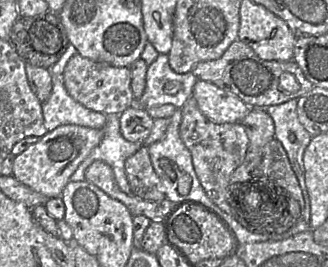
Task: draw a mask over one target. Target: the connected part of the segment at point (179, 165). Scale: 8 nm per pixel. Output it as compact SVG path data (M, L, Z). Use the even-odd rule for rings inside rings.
M177 108L170 117L170 124L164 137L148 147L152 166L156 166L156 163L162 158L168 159L177 174L178 181L181 181L184 174L189 177L197 177L195 170L192 169L191 153L179 135L181 119L181 108Z

